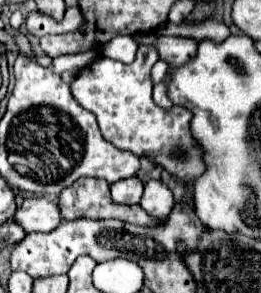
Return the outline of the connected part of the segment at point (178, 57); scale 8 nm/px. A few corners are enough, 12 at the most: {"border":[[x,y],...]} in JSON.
{"border":[[133,36],[139,46],[153,44],[159,58],[173,66],[189,62],[193,38]]}

